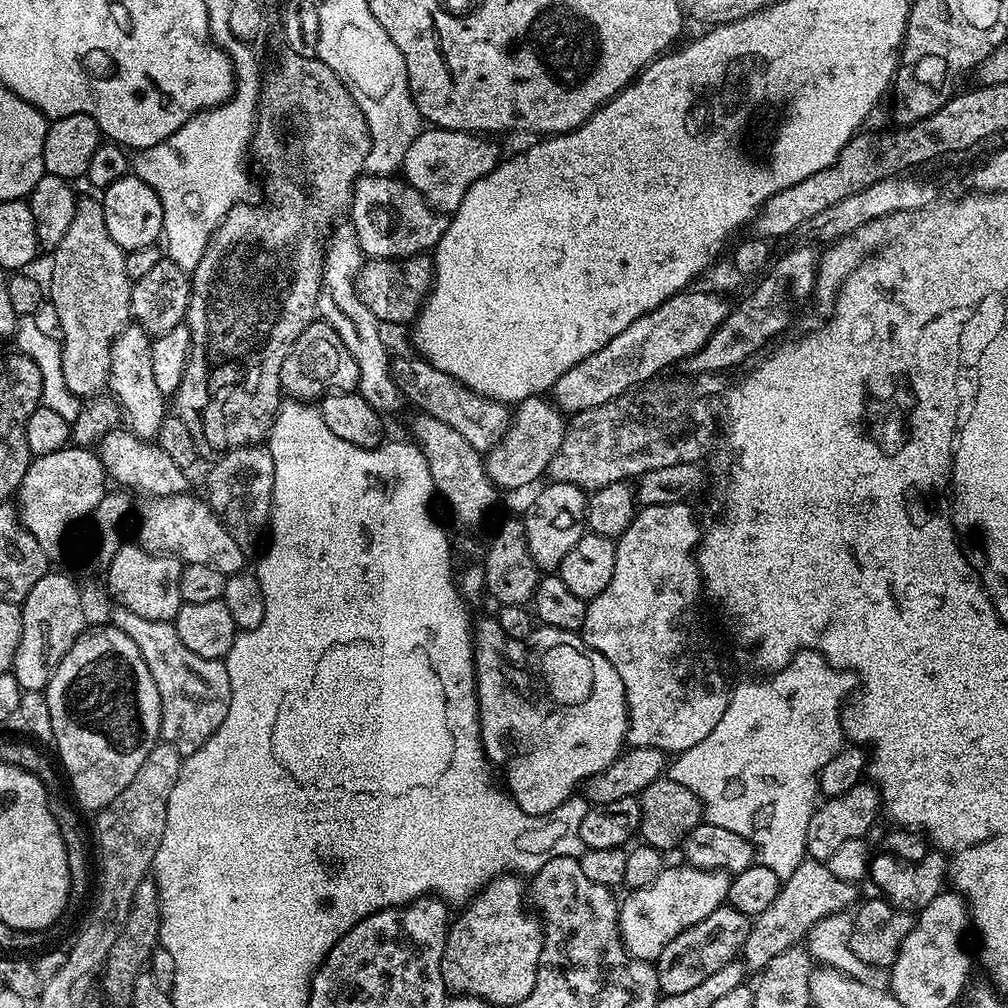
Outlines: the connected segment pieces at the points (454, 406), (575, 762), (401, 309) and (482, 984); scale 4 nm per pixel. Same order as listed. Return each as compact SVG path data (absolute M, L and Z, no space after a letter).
M406 355L392 360L392 377L405 401L409 405L417 404L423 415L438 418L438 422L446 422L446 426L454 426L454 430L458 430L458 434L462 434L462 438L466 438L474 450L481 454L490 451L506 434L510 423L509 405L470 390L450 374L435 368L428 360L412 359L411 355Z
M488 618L474 628L474 667L476 670L476 703L480 717L480 740L484 744L484 755L497 769L504 771L508 779L507 791L512 799L522 806L522 810L531 816L546 816L562 802L566 802L577 791L576 788L599 776L600 773L610 767L621 753L625 751L628 738L628 703L626 702L626 690L622 686L622 678L618 678L618 670L610 666L610 662L598 650L586 646L583 635L557 628L537 627L528 635L527 640L515 640L510 638L498 626L495 618Z
M420 253L399 262L394 260L369 259L356 276L356 293L366 306L370 306L370 314L374 314L380 322L411 323L421 309L421 304L431 292L432 282L435 279L435 259L431 253Z
M516 874L498 876L481 888L460 917L451 921L446 946L442 954L442 978L449 993L461 992L464 996L477 996L488 1004L512 1004L519 1006L534 990L538 978L538 962L544 949L542 924L531 911L524 912L526 904L526 884Z

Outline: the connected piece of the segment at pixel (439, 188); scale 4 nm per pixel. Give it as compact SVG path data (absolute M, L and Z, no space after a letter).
M425 127L418 138L410 142L410 150L406 150L403 179L411 188L418 190L418 194L422 194L422 198L426 198L426 202L437 212L456 212L462 198L466 198L466 190L470 190L478 178L486 178L486 174L493 172L501 163L502 155L488 140L491 139L471 131Z

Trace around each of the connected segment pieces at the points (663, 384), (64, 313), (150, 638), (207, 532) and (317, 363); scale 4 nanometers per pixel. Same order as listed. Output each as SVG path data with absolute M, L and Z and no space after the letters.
M718 372L683 375L672 376L669 380L649 380L648 383L634 387L602 406L575 413L567 421L562 446L558 446L558 454L550 458L547 479L557 484L573 484L591 494L602 486L628 482L650 470L662 470L662 466L703 461L703 456L712 444L712 435L718 432L716 416L712 413L712 399L725 395L725 377Z
M81 199L74 222L51 253L50 302L62 322L62 376L72 395L96 398L110 384L112 344L133 319L131 292L134 281L126 274L126 253L106 230L104 206L99 199Z
M119 606L113 609L111 627L126 634L126 638L138 646L138 654L142 654L142 662L146 662L154 686L158 686L158 698L162 702L160 735L163 743L174 746L181 757L193 756L212 737L214 730L222 726L230 710L230 674L224 660L194 654L194 650L187 648L182 638L178 638L175 623L142 618Z
M181 494L149 499L148 505L140 512L140 547L147 552L171 554L184 564L214 566L214 570L226 578L243 573L245 549L234 542L234 538L224 528L224 523L203 499L194 500L190 497Z
M319 318L298 334L298 342L294 342L290 354L286 354L286 362L280 367L283 395L301 402L316 402L331 392L354 392L359 386L358 362L354 362L354 354L350 354L346 342L338 338L338 330Z

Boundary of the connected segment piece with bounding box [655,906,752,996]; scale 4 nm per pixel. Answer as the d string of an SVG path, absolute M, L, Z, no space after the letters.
M721 906L714 914L706 914L702 922L682 930L666 950L662 950L659 960L655 961L661 993L665 996L686 994L686 990L706 982L710 974L722 970L726 962L737 959L744 951L746 934L750 934L752 920L746 914L731 906Z

